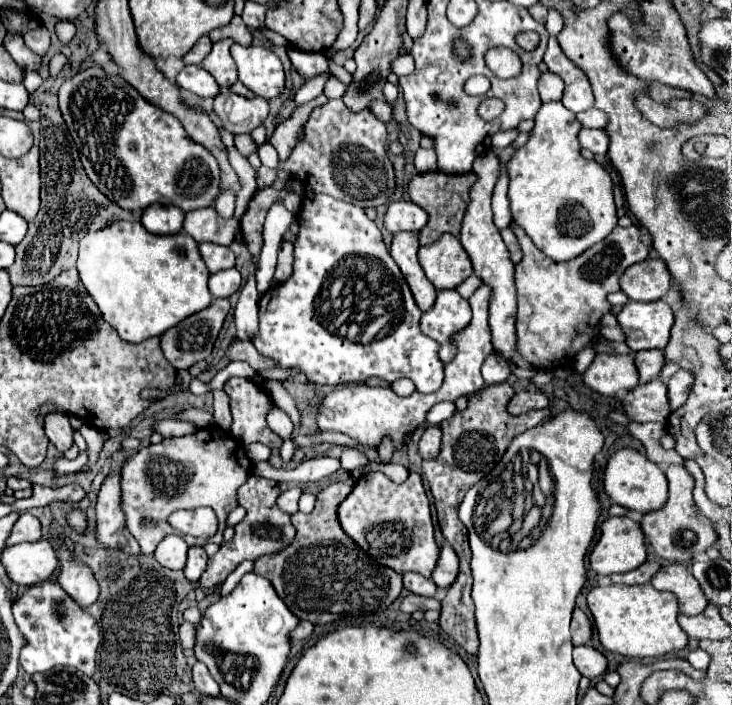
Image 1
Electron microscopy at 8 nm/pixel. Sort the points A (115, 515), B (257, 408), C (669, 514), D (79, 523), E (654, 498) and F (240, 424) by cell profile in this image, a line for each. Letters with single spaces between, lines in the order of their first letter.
A
B F
C
D
E

